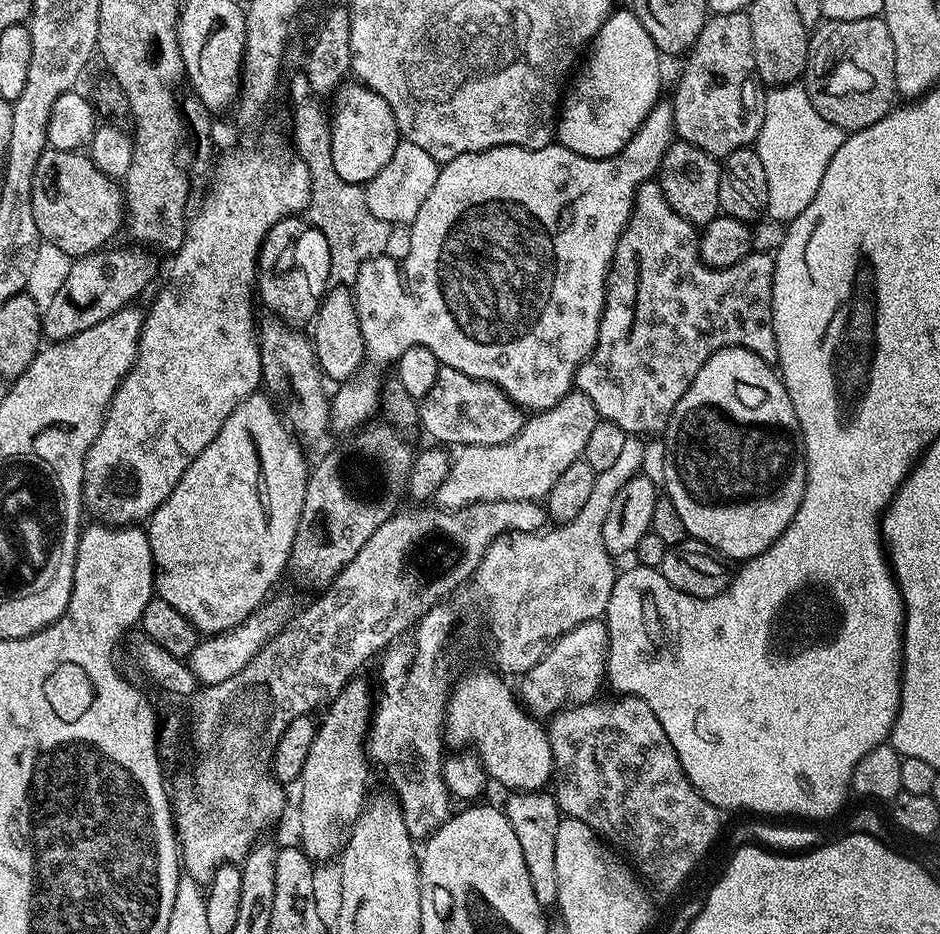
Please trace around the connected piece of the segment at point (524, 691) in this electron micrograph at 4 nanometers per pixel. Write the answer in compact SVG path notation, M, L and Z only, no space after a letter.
M603 619L584 622L557 638L546 654L521 675L518 696L532 716L546 720L567 707L591 703L603 687L608 665L609 632Z

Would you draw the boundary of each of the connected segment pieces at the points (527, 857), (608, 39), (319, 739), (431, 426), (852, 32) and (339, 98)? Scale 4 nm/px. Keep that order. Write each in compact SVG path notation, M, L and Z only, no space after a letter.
M551 791L512 792L509 800L502 804L504 817L514 826L518 846L522 846L522 859L530 873L530 886L534 886L534 898L545 910L556 908L558 898L558 866L554 866L554 846L558 846L558 826L562 819L556 797Z
M630 10L613 11L592 40L562 97L554 133L558 143L586 158L618 154L661 99L660 60L662 54L636 15Z
M353 678L327 705L328 713L324 721L319 721L314 738L314 746L310 746L310 754L306 754L306 766L302 766L302 774L298 781L300 787L300 840L299 847L304 849L309 860L319 862L339 857L352 825L360 816L366 803L364 791L368 788L368 768L370 761L366 751L368 729L374 720L374 692L361 678Z
M442 366L430 394L419 401L420 423L428 436L433 436L440 446L498 446L510 442L522 430L526 419L525 409L520 408L497 384L485 380L475 380L453 368Z
M880 16L857 20L824 20L811 33L808 41L808 61L802 83L808 91L810 102L814 102L814 110L818 110L826 122L834 122L834 126L844 129L848 134L866 126L874 126L874 122L892 111L898 100L894 74L894 38L890 38L886 22Z
M342 83L330 100L330 150L339 177L364 186L376 177L386 162L390 162L390 158L394 158L394 150L402 137L390 106L386 106L386 98L382 98L382 94L374 94L374 90L365 84L351 83Z

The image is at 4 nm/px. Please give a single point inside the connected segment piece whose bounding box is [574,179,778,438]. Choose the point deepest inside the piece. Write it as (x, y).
(666, 312)

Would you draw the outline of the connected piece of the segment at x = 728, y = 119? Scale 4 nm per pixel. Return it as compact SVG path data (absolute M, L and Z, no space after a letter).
M747 11L709 15L708 21L702 26L702 34L698 34L696 45L687 53L684 62L684 73L676 84L676 93L670 96L676 136L717 158L729 156L739 148L755 145L764 121L765 93L756 75L754 38L750 38Z

